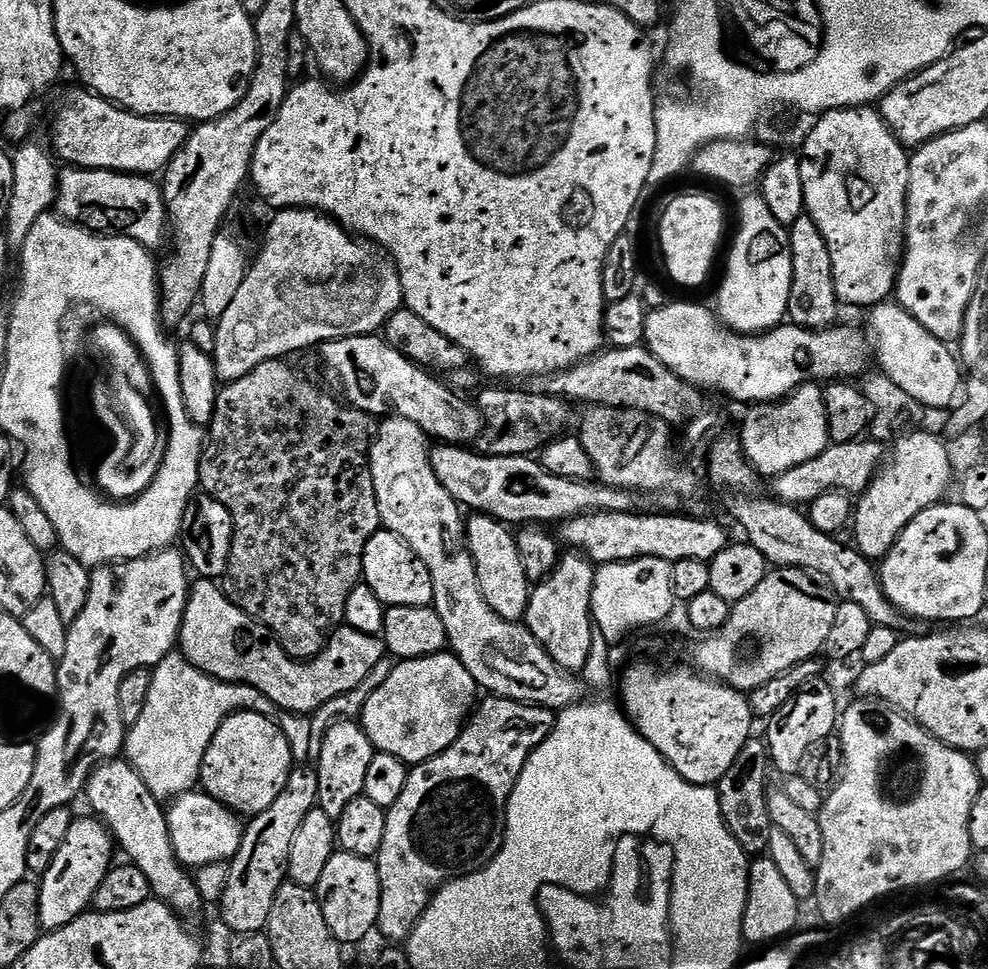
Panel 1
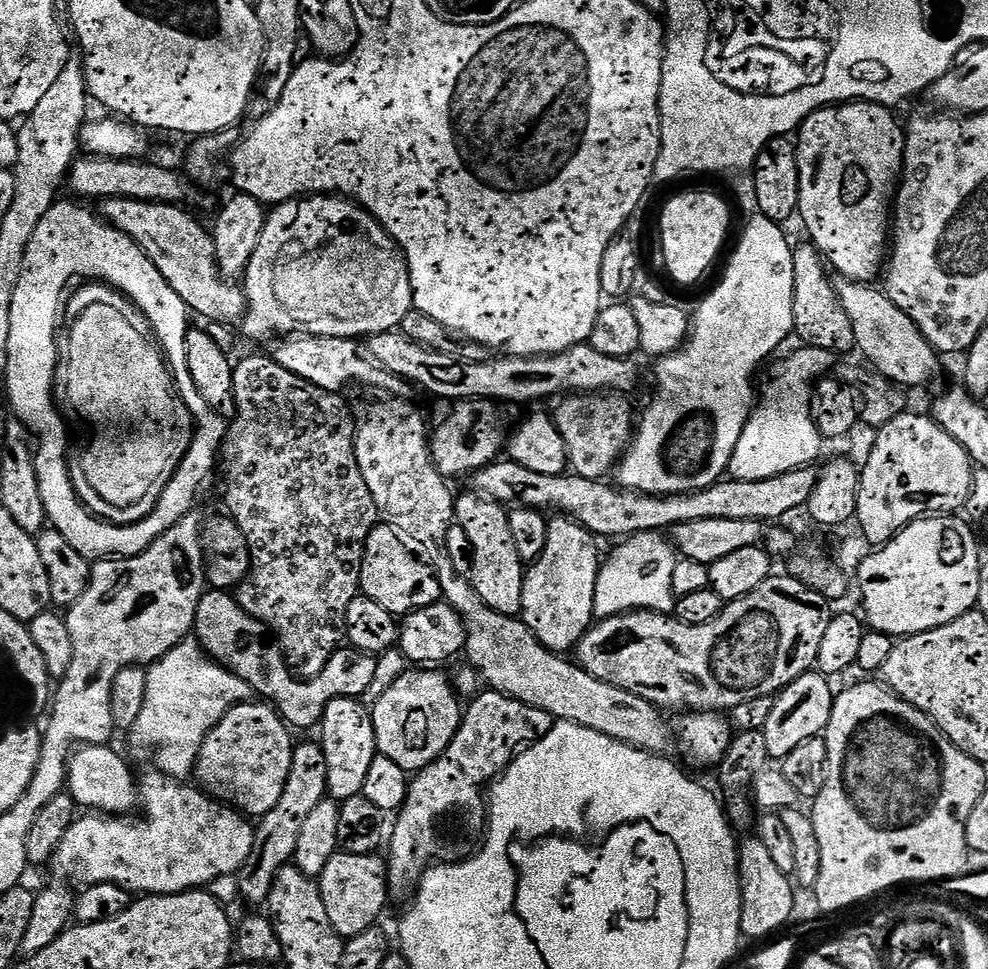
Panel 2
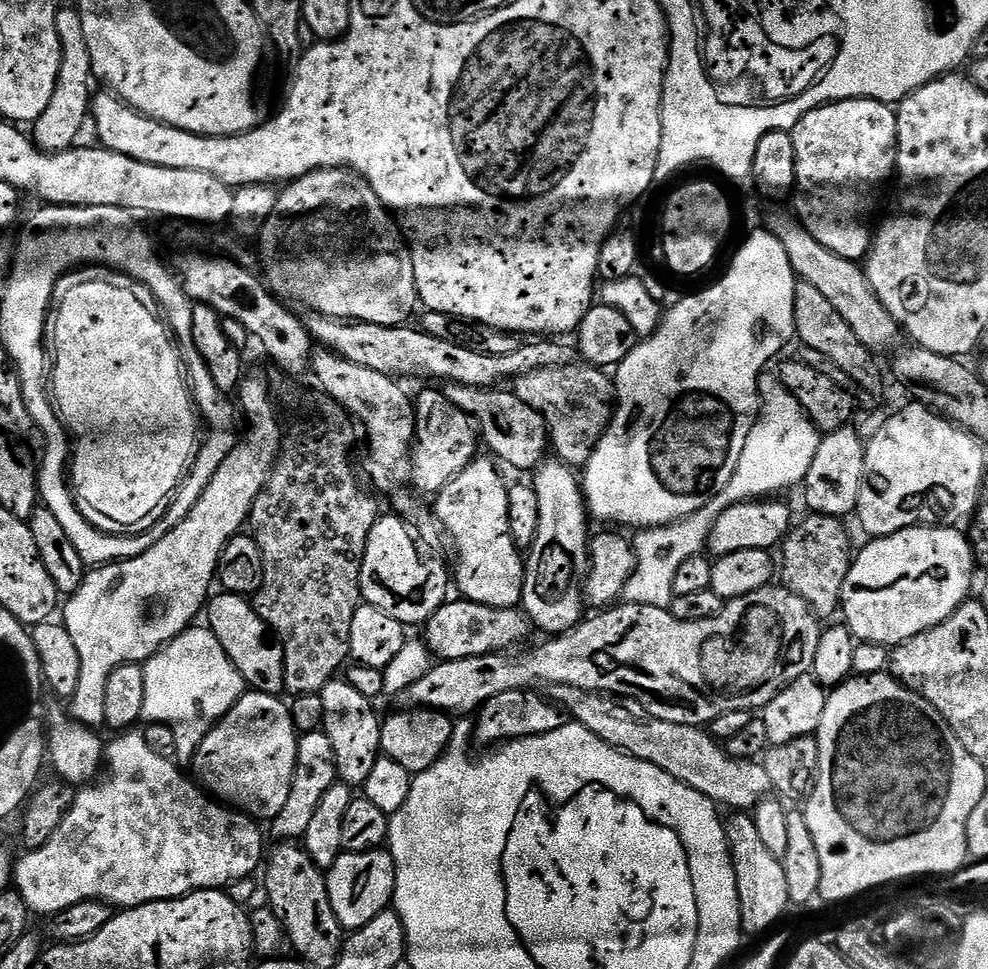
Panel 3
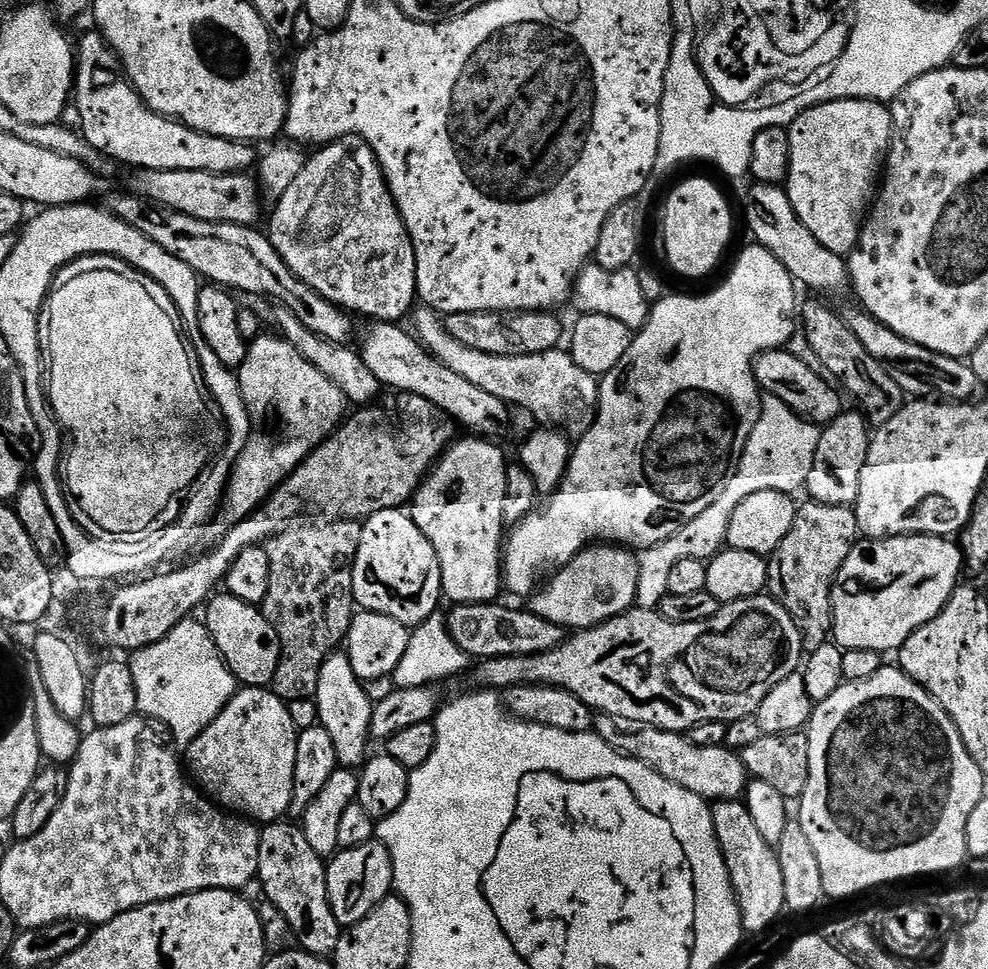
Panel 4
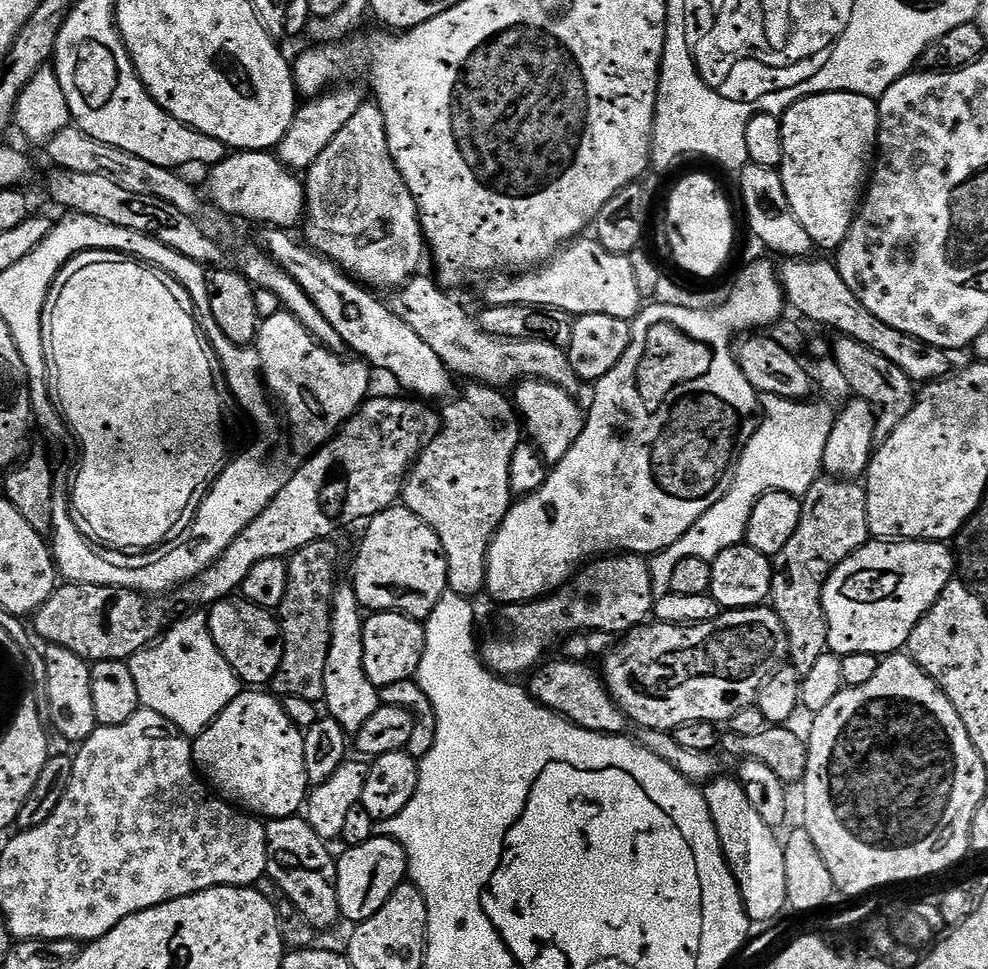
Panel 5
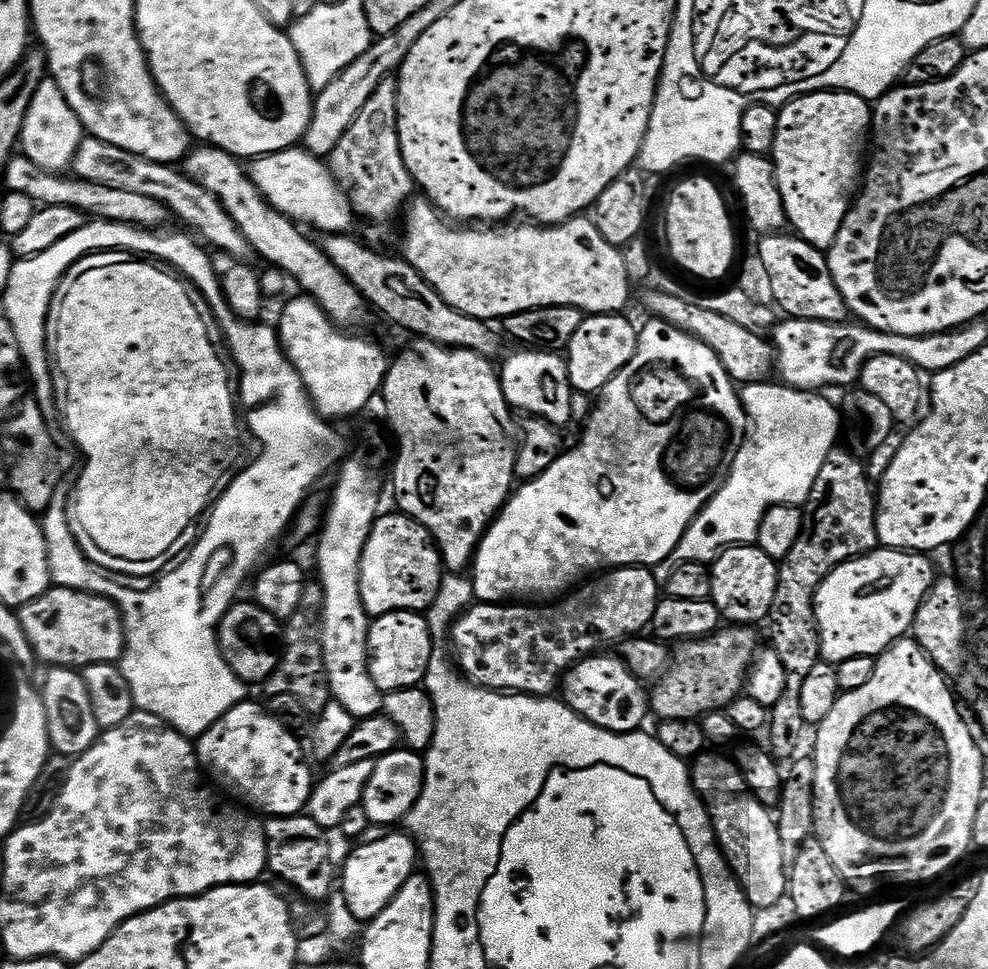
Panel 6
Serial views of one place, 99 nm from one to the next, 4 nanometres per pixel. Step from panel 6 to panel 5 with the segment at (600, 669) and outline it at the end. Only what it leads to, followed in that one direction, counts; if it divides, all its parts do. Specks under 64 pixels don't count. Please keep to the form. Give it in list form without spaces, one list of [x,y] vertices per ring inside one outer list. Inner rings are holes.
[[[549,659],[541,663],[527,677],[526,687],[533,700],[537,700],[544,708],[563,716],[571,724],[578,725],[582,730],[591,732],[601,732],[604,736],[618,736],[627,733],[630,728],[628,716],[616,699],[608,693],[607,686],[604,685],[601,673],[596,672],[591,663],[579,660],[560,660]],[[552,660],[552,661],[551,661]],[[549,663],[549,664],[548,664]]]

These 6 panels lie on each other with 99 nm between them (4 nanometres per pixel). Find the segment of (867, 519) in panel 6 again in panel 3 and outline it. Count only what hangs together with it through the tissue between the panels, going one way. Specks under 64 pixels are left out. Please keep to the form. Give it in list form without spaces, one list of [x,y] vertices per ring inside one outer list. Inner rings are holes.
[[[805,515],[805,520],[795,525],[782,541],[778,552],[778,576],[783,587],[802,598],[817,617],[837,615],[840,608],[842,586],[854,559],[854,547],[848,541],[845,521],[839,516]]]

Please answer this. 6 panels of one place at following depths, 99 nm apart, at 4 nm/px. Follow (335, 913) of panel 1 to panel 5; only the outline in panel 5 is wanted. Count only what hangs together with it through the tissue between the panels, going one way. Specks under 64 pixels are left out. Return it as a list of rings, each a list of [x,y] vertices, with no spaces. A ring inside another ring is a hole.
[[[373,835],[372,839],[362,842],[362,846],[354,846],[339,853],[336,862],[336,893],[341,917],[345,921],[352,920],[358,925],[370,919],[394,894],[399,884],[405,883],[408,874],[408,859],[403,846],[391,836]]]

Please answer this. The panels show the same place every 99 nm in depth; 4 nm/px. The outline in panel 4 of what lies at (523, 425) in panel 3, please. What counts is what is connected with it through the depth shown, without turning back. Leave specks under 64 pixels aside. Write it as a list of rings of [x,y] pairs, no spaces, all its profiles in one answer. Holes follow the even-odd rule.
[[[376,322],[371,326],[364,336],[362,355],[374,378],[378,378],[385,389],[396,388],[397,393],[409,392],[426,398],[426,402],[434,402],[434,406],[452,417],[457,425],[464,427],[465,424],[472,431],[469,433],[480,438],[495,437],[495,432],[507,426],[509,405],[494,398],[494,394],[486,394],[486,390],[478,390],[478,386],[466,382],[462,374],[454,374],[450,366],[435,360],[411,331],[403,332],[396,322]]]

